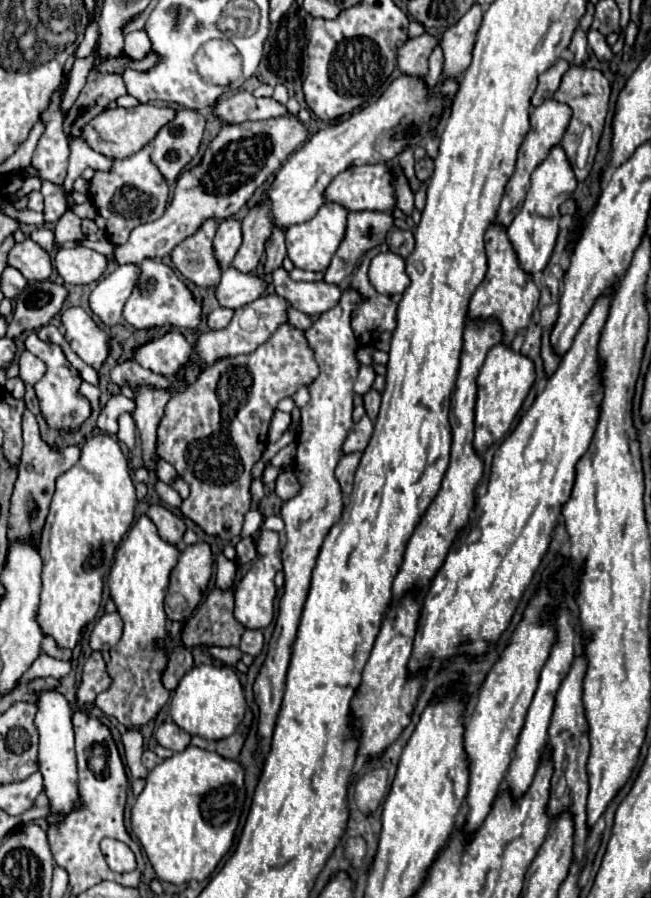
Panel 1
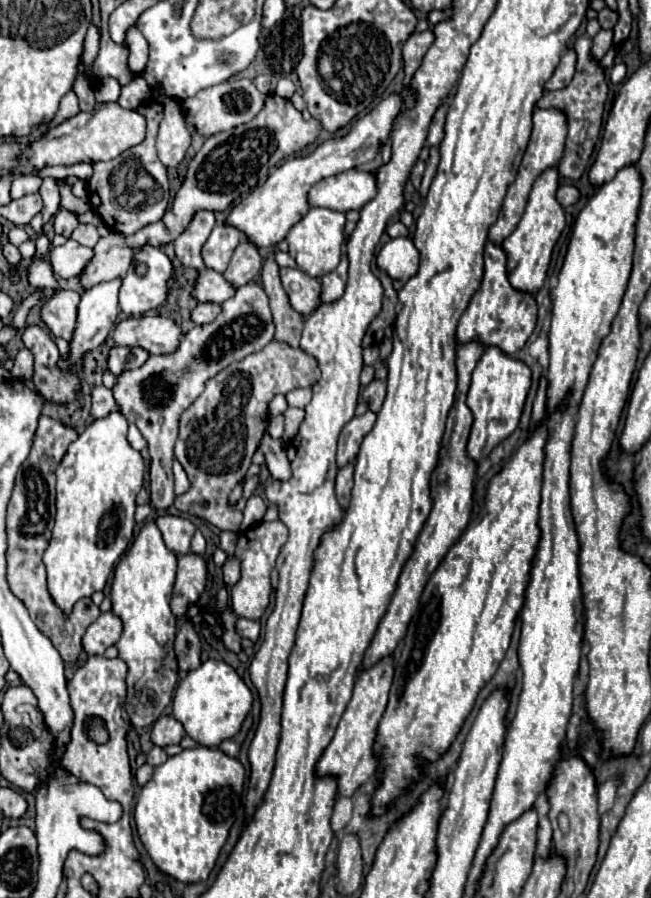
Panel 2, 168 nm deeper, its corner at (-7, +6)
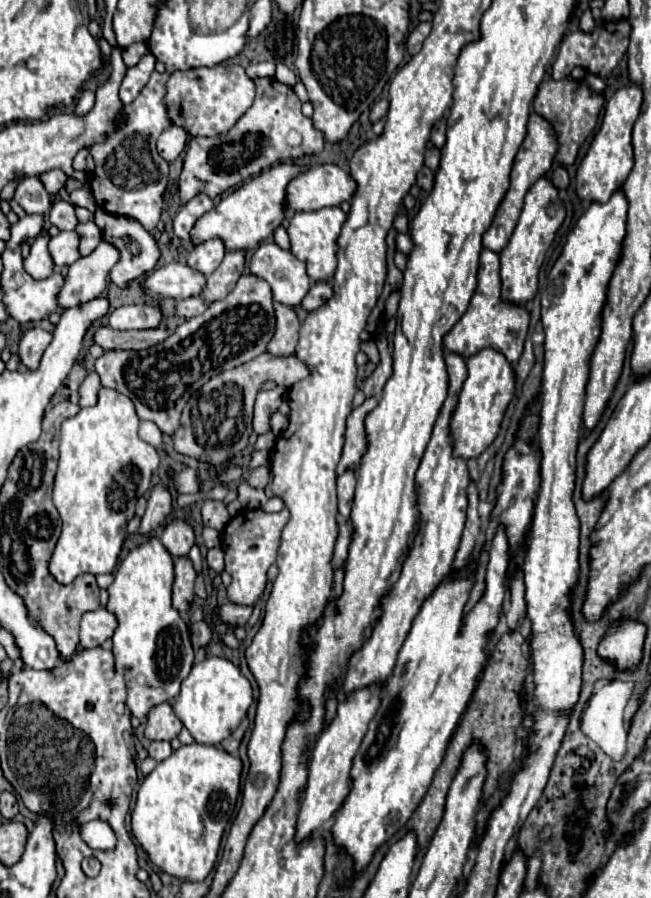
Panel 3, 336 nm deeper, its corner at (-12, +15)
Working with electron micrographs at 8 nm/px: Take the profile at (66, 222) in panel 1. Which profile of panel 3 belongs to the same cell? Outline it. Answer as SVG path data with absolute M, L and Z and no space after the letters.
M56 201L50 209L50 223L62 231L74 231L78 219L74 215L74 205L68 201Z

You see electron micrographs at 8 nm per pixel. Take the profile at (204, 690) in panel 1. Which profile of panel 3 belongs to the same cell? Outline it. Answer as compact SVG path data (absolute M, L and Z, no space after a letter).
M206 657L202 663L192 665L190 675L180 685L180 695L172 709L196 743L218 745L240 725L250 705L252 687L240 669L224 657Z

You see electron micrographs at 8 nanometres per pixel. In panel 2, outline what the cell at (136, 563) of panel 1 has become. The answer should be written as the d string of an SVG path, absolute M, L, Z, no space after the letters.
M153 520L145 522L135 536L129 552L119 560L111 584L113 612L123 620L123 634L115 644L119 658L127 664L127 702L125 710L135 728L153 724L171 704L179 672L173 652L177 618L169 608L177 556L165 546L161 532Z

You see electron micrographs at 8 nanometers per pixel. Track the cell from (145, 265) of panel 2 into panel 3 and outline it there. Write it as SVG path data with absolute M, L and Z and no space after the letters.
M98 207L94 211L94 223L102 231L102 241L114 245L120 253L118 263L114 265L114 269L110 269L110 281L112 283L116 283L118 287L124 287L128 281L134 281L134 279L142 277L144 273L148 273L156 267L156 261L160 257L158 245L156 245L154 237L142 225L138 225L138 221L134 221L132 217L118 217L114 213L106 213L104 209Z

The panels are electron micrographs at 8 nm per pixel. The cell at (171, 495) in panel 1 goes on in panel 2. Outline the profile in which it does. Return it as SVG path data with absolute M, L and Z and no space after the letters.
M257 284L237 288L237 294L223 302L223 310L211 324L189 330L179 348L167 356L151 356L141 368L127 370L117 378L113 396L121 406L121 414L133 422L147 440L151 454L151 506L165 512L173 500L173 446L177 440L179 416L203 392L205 382L231 362L243 360L247 354L261 350L275 336L273 316L265 290Z

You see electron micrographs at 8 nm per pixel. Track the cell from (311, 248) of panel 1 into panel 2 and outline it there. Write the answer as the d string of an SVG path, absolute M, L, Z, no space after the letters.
M311 208L287 234L289 254L295 258L297 266L313 278L319 278L337 268L345 242L345 214L329 208Z

